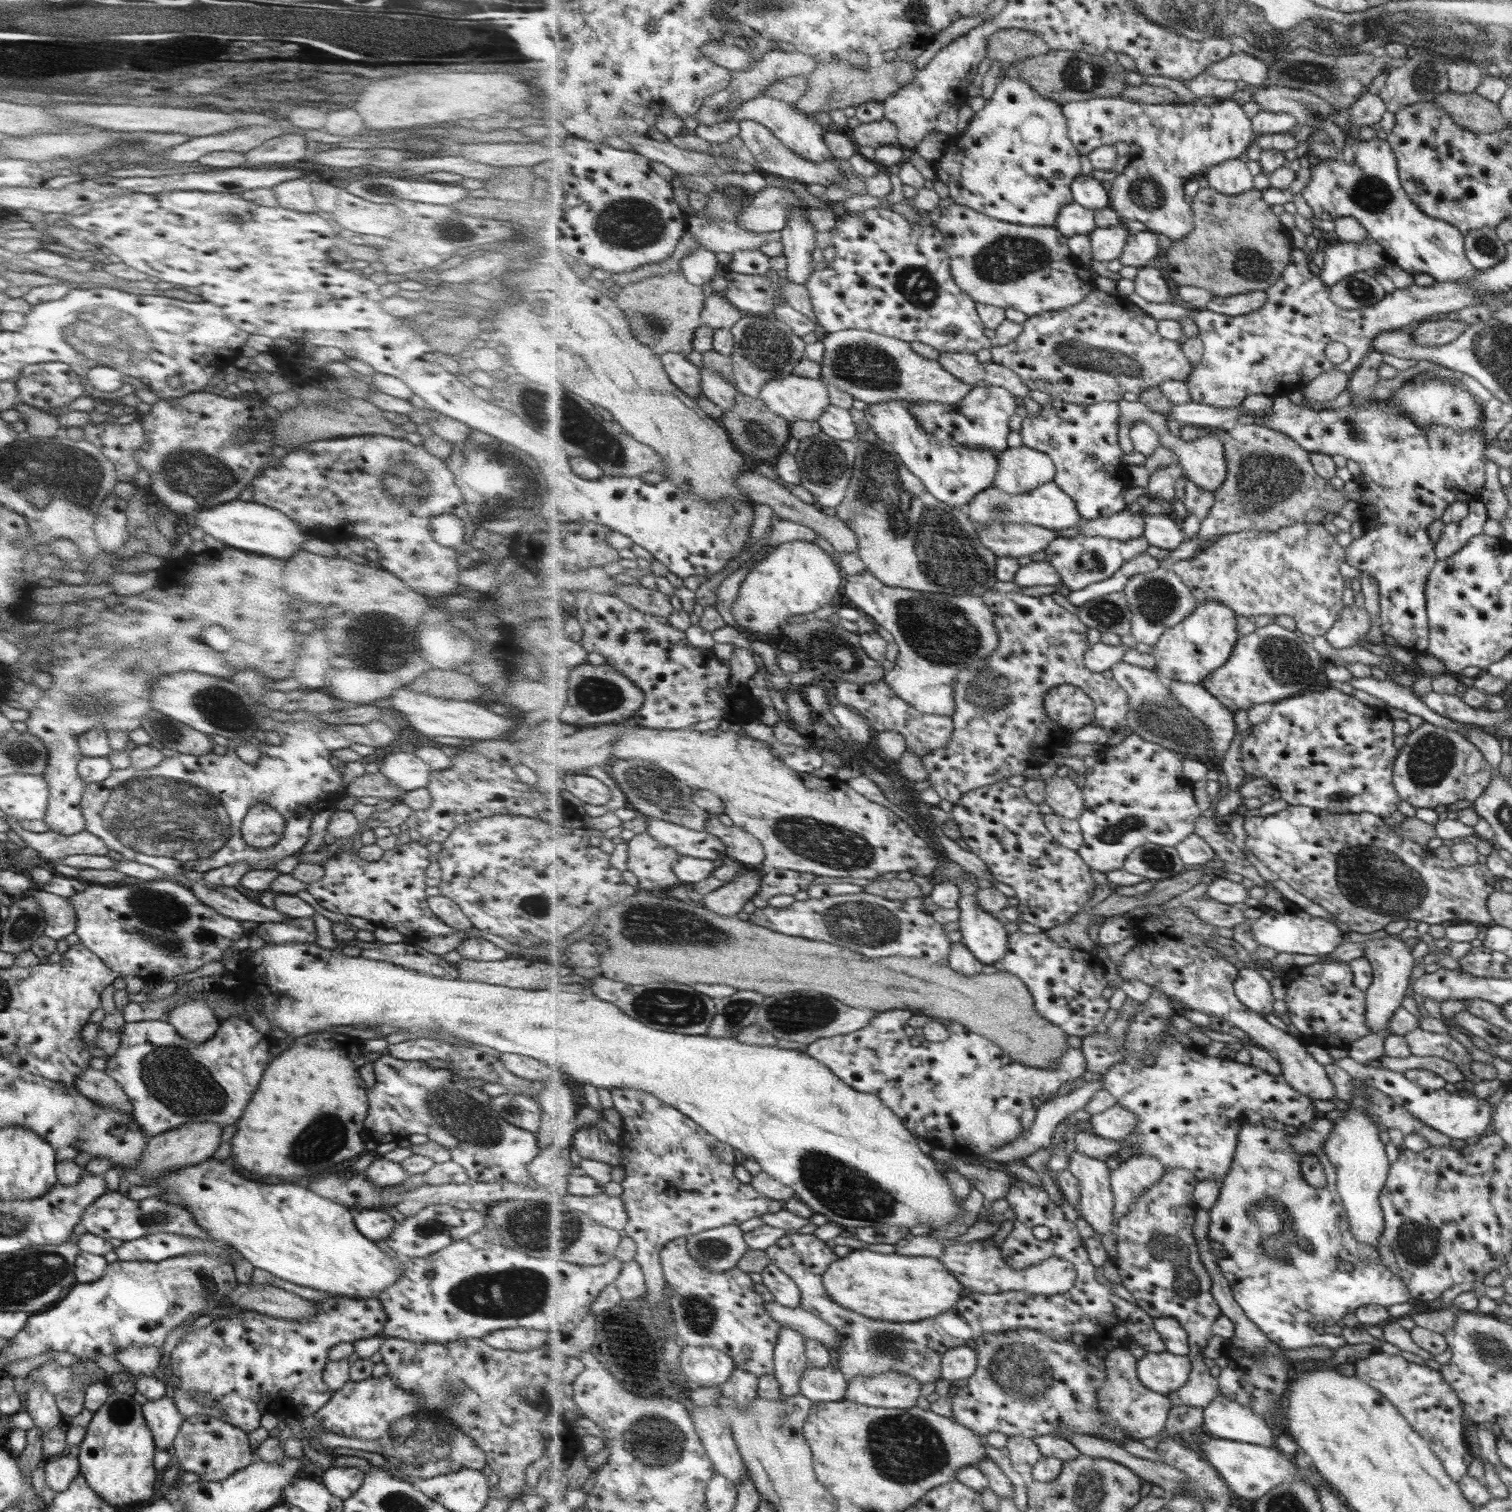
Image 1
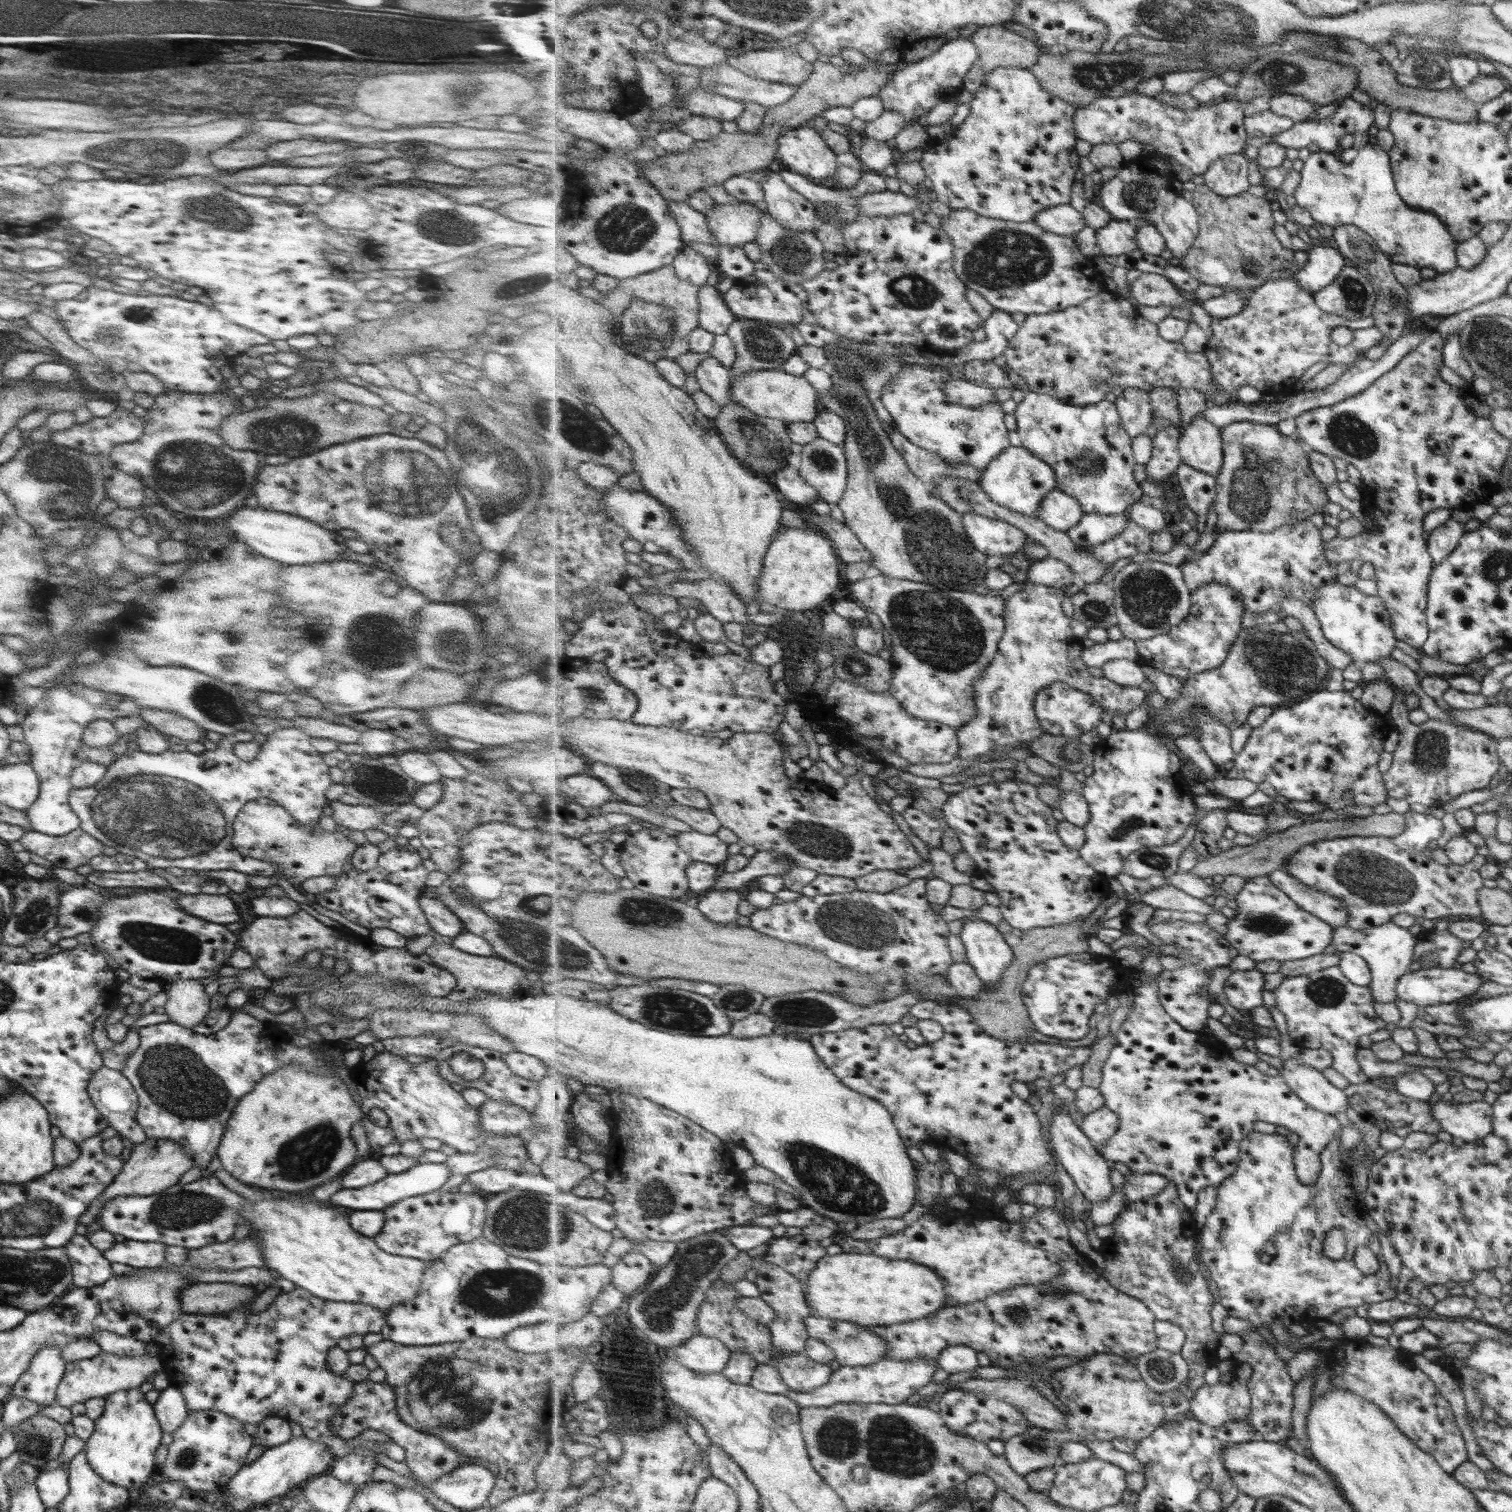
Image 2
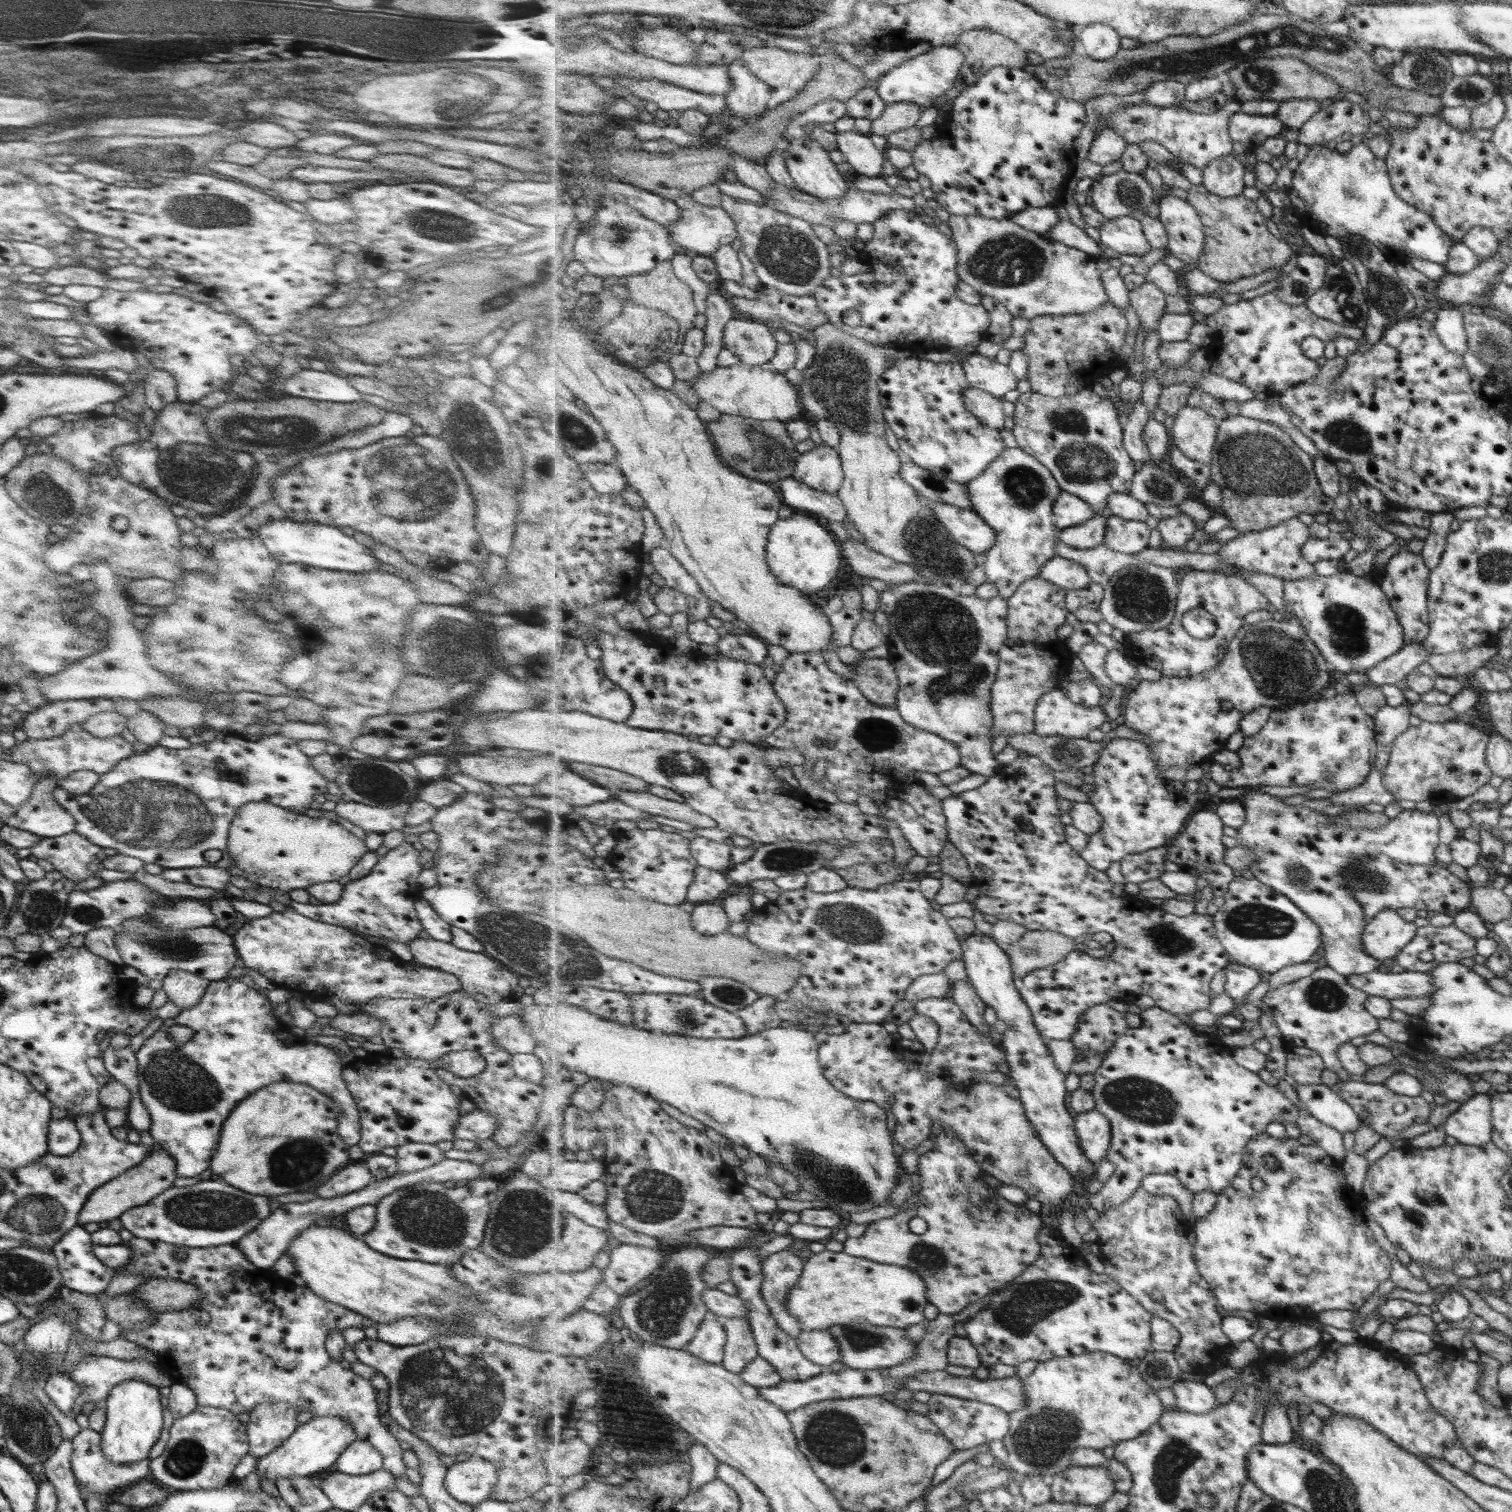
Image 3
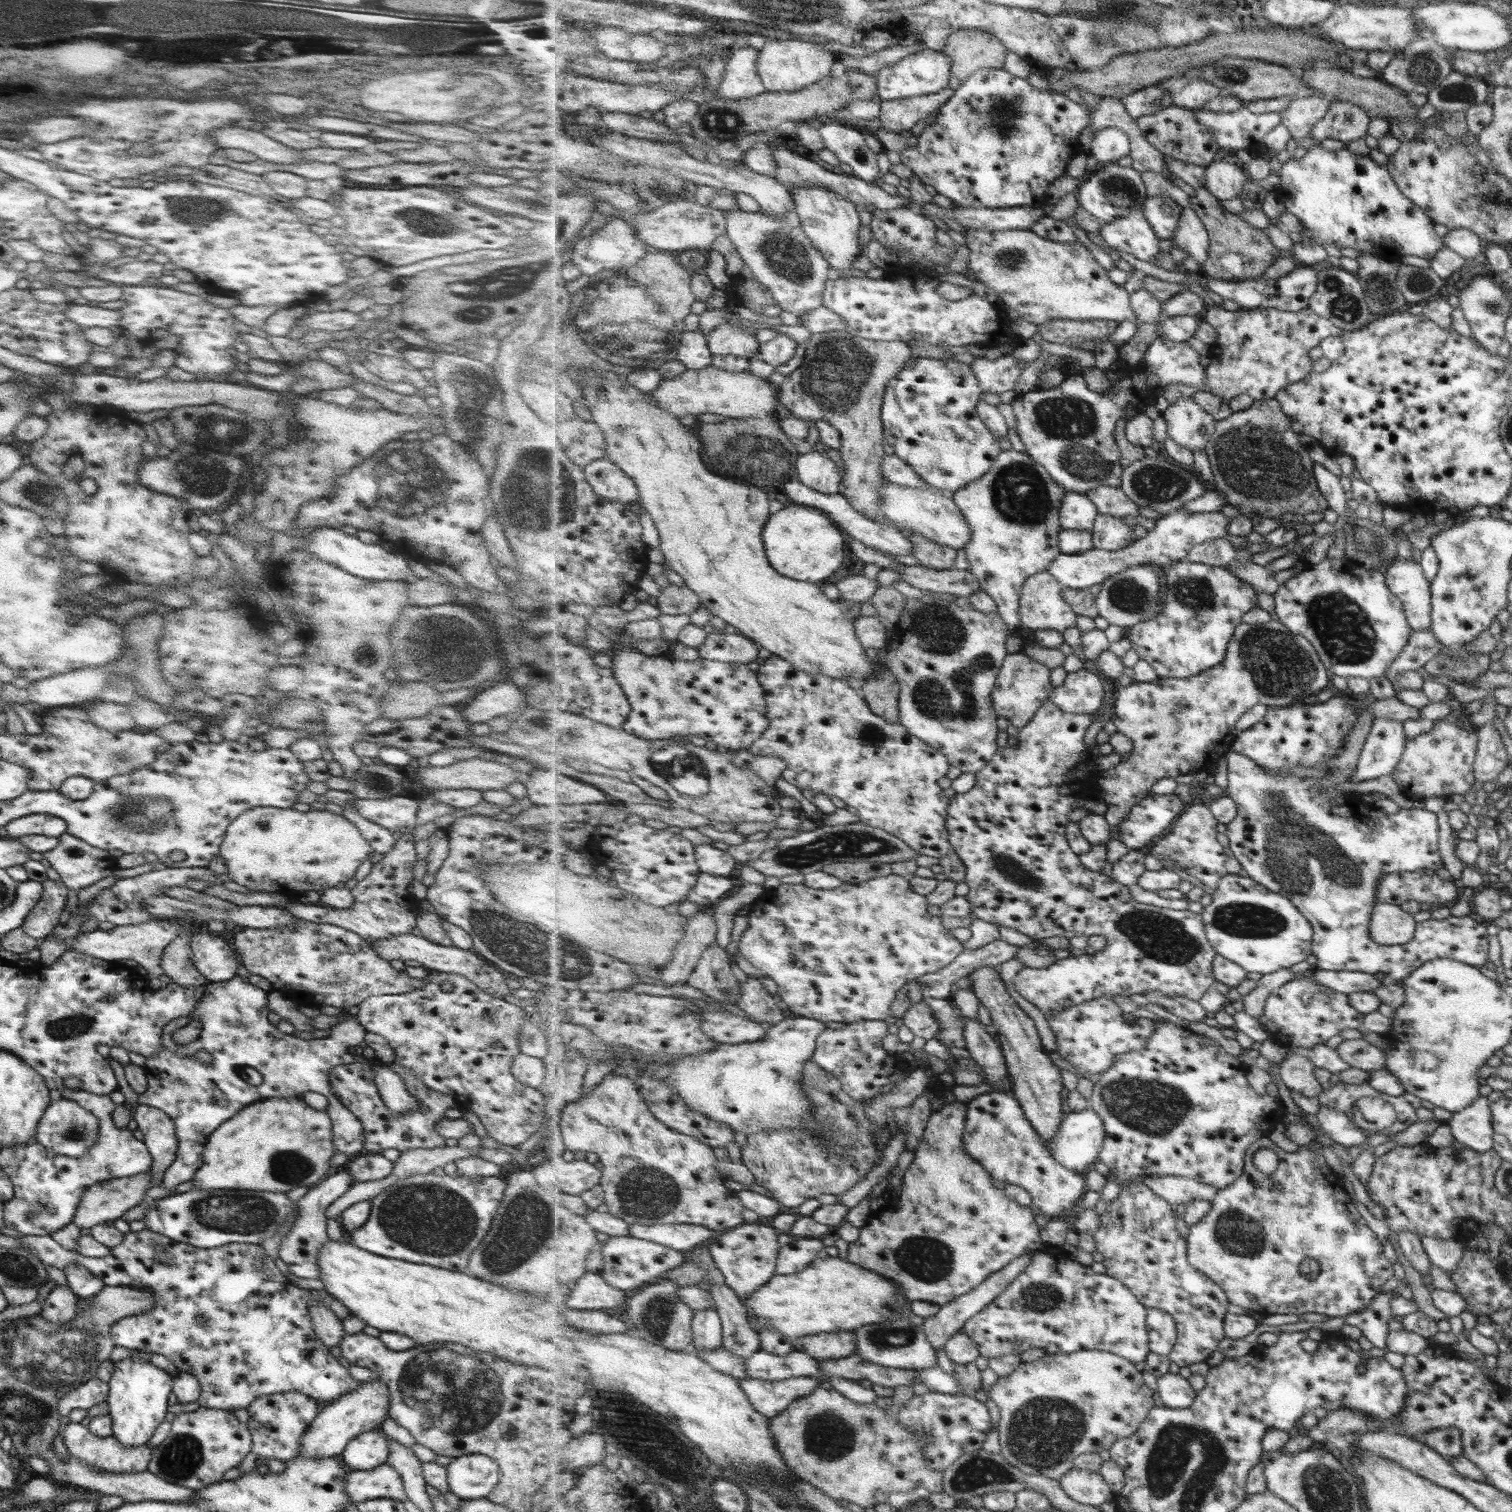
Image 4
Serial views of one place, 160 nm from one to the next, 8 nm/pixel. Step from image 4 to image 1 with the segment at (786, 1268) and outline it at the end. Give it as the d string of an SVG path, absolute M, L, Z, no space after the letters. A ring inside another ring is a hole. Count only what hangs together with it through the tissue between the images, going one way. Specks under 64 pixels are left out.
M771 1263L762 1272L766 1288L773 1294L774 1300L789 1308L801 1306L800 1286L781 1267ZM782 1326L774 1354L774 1374L781 1383L782 1398L801 1394L801 1379L808 1369L806 1337L793 1327Z

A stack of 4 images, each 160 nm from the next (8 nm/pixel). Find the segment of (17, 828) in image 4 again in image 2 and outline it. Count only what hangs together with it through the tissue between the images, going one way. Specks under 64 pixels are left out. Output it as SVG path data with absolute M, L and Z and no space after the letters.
M49 685L43 697L36 704L31 705L27 714L19 720L23 732L23 742L30 751L32 769L39 779L39 792L35 802L27 810L26 817L30 830L47 836L63 836L80 825L78 816L71 810L67 802L69 791L72 789L69 777L72 770L78 765L76 752L81 749L81 736L87 725L94 720L109 720L123 718L130 714L139 714L140 707L132 698L87 688L85 685Z

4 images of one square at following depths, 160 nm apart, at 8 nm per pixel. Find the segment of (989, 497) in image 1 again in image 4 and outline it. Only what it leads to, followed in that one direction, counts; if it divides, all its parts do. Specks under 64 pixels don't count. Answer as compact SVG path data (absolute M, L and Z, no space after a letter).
M1065 493L1060 508L1060 523L1064 529L1092 531L1099 515L1097 505L1086 494Z

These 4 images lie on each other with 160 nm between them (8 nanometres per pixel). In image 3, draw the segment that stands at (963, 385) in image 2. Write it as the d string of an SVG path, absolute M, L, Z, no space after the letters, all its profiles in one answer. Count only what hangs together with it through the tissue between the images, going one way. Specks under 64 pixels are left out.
M969 387L965 391L965 407L976 414L985 424L1003 430L1005 412L1003 400L999 400L989 392Z

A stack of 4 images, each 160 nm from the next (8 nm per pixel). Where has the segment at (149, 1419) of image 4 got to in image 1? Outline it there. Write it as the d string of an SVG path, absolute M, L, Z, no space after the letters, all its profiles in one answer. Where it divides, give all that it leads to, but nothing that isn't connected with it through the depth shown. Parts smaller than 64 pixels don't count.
M111 1392L101 1406L92 1412L85 1434L78 1444L79 1471L87 1486L105 1504L121 1510L121 1506L139 1504L153 1496L153 1487L158 1485L158 1472L153 1468L153 1453L156 1448L140 1406L132 1395Z

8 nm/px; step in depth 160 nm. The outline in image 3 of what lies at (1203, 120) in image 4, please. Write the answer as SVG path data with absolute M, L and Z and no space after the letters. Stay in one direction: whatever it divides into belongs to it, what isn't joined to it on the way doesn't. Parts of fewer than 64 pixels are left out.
M1240 111L1231 119L1229 136L1233 142L1243 144L1250 150L1265 140L1281 135L1284 130L1285 124L1276 114L1255 115Z

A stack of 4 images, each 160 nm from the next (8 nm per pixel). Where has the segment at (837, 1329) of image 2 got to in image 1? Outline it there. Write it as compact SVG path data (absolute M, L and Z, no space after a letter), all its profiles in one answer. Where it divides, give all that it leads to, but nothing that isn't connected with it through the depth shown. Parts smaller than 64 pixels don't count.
M775 1300L766 1302L766 1307L770 1315L782 1326L793 1327L806 1338L817 1339L825 1346L833 1348L837 1353L841 1350L837 1329L819 1318L819 1315L813 1314L811 1311L807 1312L801 1307L783 1306Z

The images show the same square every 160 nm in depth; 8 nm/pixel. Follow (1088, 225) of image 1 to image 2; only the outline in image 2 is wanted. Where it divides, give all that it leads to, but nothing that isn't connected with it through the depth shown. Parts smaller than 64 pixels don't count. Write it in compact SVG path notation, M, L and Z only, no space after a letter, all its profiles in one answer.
M1071 204L1046 208L1034 221L1045 230L1063 236L1075 236L1088 225L1085 215Z

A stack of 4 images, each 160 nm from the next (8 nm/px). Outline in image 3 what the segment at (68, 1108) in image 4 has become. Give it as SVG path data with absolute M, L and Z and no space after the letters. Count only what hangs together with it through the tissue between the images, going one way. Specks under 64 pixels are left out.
M73 1119L50 1120L47 1130L47 1153L57 1157L67 1157L78 1150L81 1144L79 1130Z

